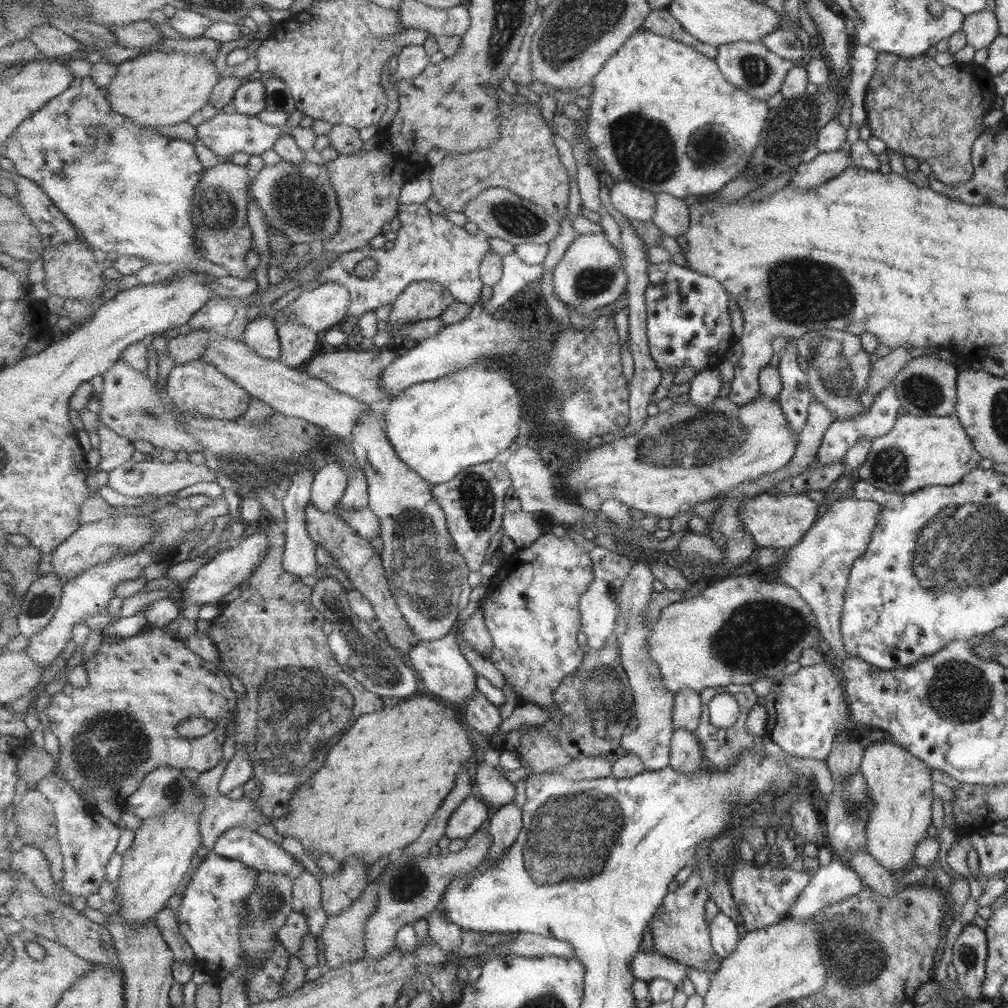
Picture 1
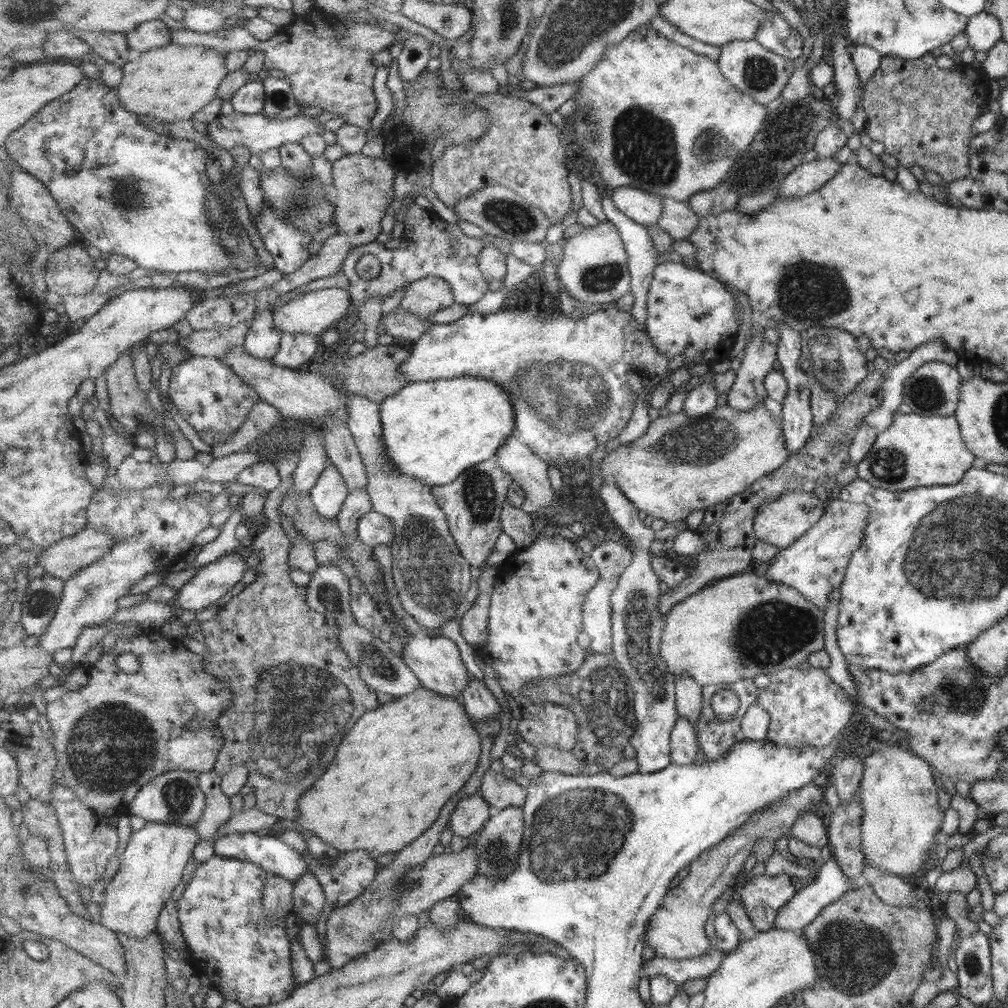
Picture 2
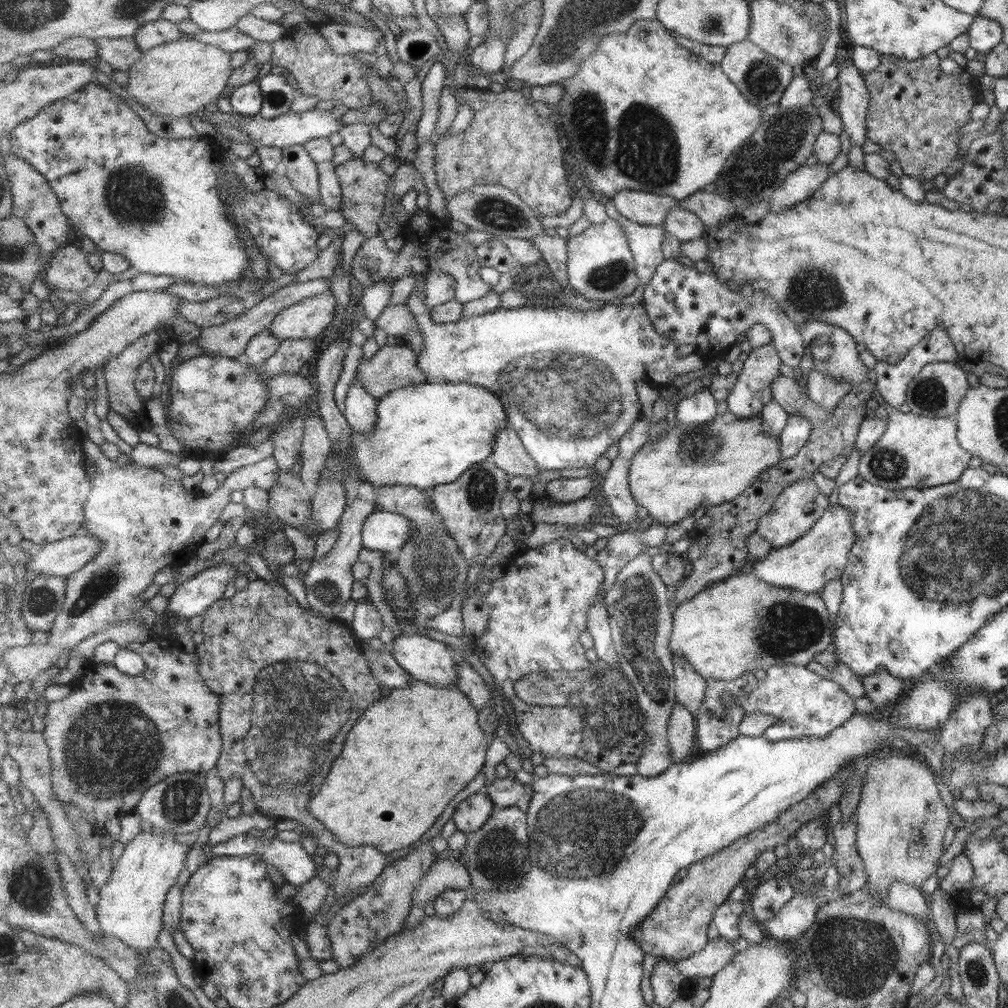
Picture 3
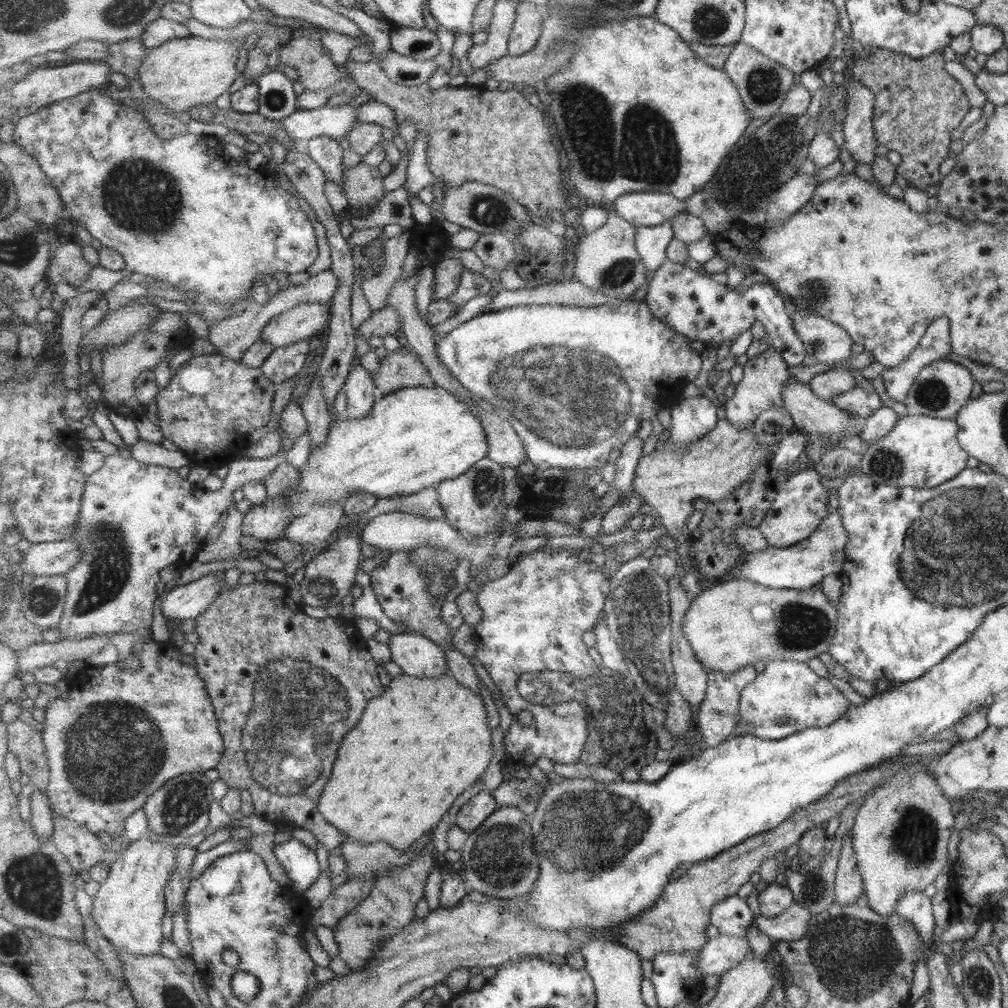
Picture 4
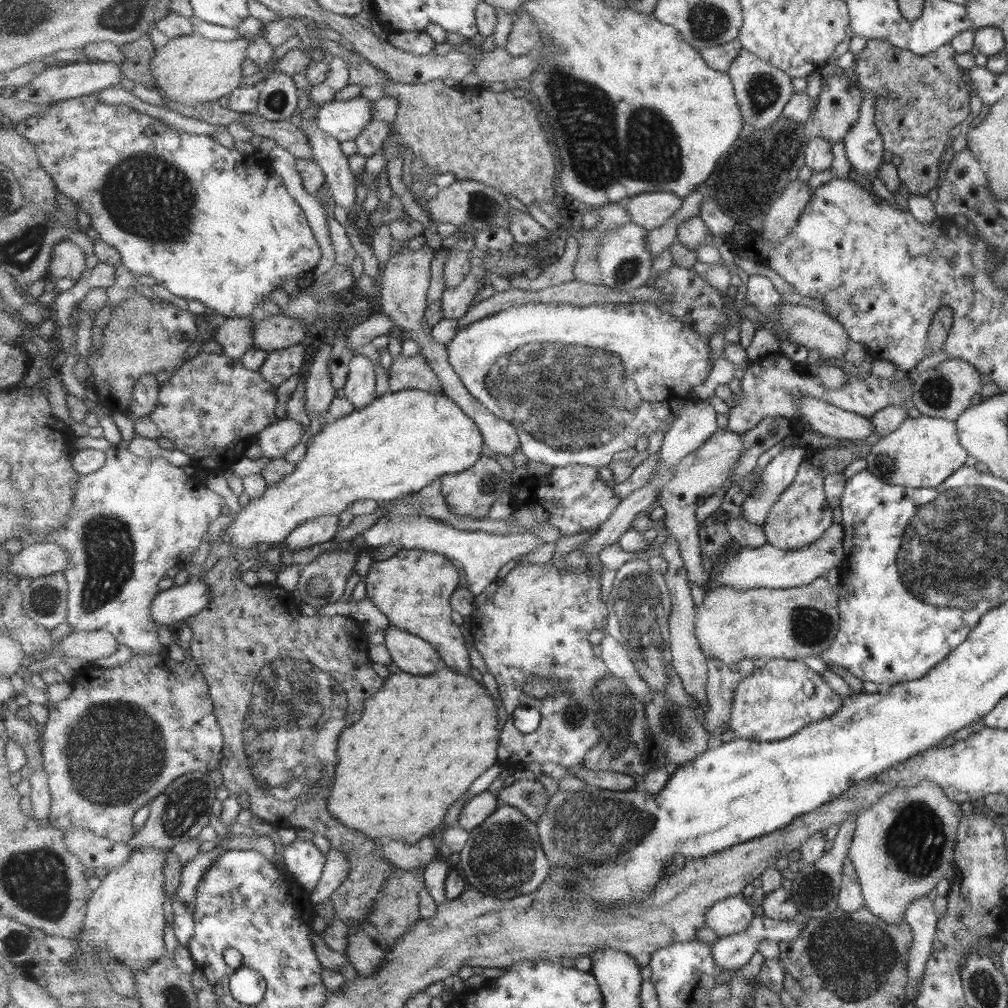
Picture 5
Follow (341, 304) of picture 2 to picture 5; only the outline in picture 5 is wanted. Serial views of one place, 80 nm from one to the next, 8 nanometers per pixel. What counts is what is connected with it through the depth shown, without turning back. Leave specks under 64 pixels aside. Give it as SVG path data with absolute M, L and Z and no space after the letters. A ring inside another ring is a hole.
M282 312L253 324L253 346L268 353L295 346L303 342L305 336L308 334L303 322Z

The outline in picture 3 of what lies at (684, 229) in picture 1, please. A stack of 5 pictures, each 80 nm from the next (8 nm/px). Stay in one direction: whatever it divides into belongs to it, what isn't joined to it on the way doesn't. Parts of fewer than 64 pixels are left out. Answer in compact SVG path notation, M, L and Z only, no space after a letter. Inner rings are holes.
M676 206L665 219L664 228L682 241L692 241L701 238L706 224L693 211Z

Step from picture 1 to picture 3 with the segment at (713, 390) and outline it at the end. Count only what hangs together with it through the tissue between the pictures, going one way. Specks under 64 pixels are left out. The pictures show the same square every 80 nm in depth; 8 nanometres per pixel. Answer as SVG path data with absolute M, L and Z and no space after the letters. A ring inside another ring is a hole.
M708 389L697 392L690 398L683 398L675 408L676 418L679 420L685 434L695 429L701 429L718 415L717 400Z

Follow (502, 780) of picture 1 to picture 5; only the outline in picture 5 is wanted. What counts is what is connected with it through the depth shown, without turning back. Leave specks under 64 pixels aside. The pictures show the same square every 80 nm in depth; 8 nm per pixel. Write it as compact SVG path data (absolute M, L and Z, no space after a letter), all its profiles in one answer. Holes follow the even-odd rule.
M521 780L511 786L503 787L498 794L501 805L510 805L523 811L534 823L545 814L551 797L541 782Z

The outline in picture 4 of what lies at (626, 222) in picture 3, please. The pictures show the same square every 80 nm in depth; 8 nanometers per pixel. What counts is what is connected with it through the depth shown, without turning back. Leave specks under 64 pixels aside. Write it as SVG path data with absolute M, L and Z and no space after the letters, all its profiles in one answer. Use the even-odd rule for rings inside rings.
M671 222L654 227L637 227L636 247L645 260L645 267L655 273L669 258L668 246L676 238Z

